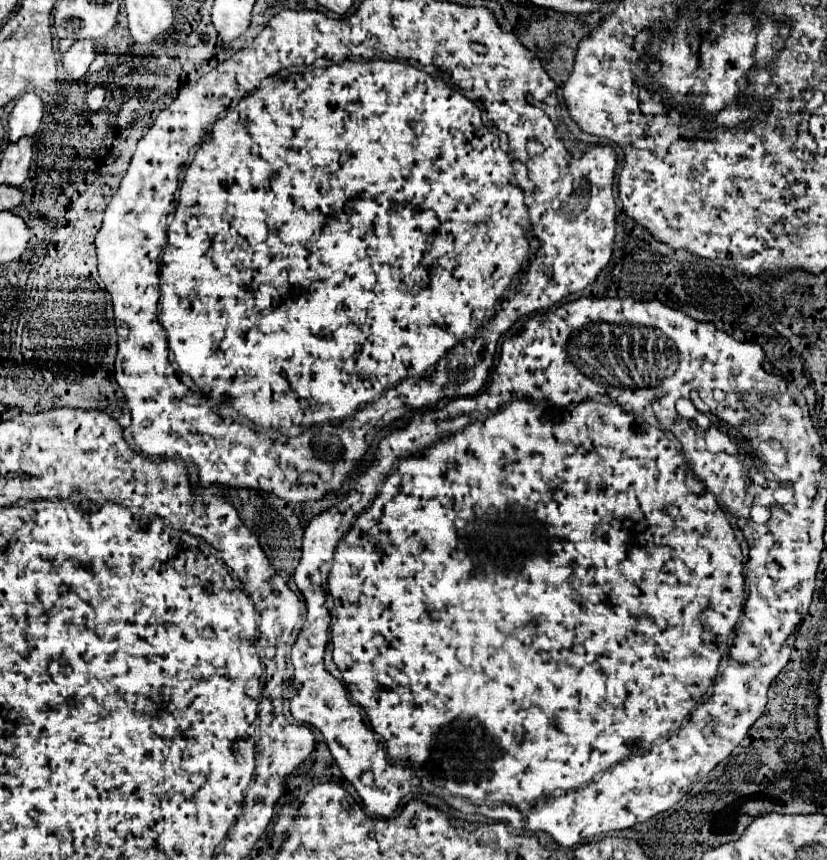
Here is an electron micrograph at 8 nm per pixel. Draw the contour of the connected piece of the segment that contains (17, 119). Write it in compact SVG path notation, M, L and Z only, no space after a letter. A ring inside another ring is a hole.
M37 93L23 95L9 115L9 141L35 135L45 117L45 105Z

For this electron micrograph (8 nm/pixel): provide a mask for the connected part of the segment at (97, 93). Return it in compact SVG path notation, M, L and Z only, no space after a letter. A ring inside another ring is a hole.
M97 86L88 93L86 98L87 106L93 111L101 109L104 105L104 102L103 95L101 95L101 89L99 89Z

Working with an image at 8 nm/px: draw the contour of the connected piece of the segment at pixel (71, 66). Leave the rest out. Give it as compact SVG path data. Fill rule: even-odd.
M75 41L71 49L63 57L63 67L71 79L81 79L89 65L95 59L95 43L93 41Z

